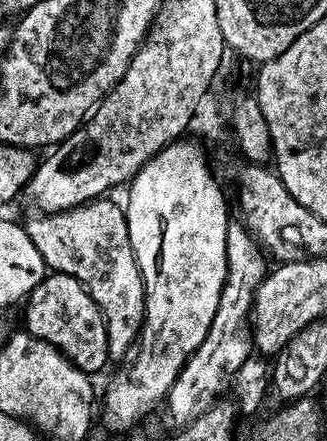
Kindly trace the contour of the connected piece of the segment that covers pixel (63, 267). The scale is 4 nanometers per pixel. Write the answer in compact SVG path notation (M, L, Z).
M99 197L55 215L38 213L33 217L25 220L24 226L28 237L32 237L32 245L40 249L47 268L76 277L84 285L106 322L111 356L125 356L135 346L146 317L146 287L132 253L125 210L119 204L117 207L110 197Z

